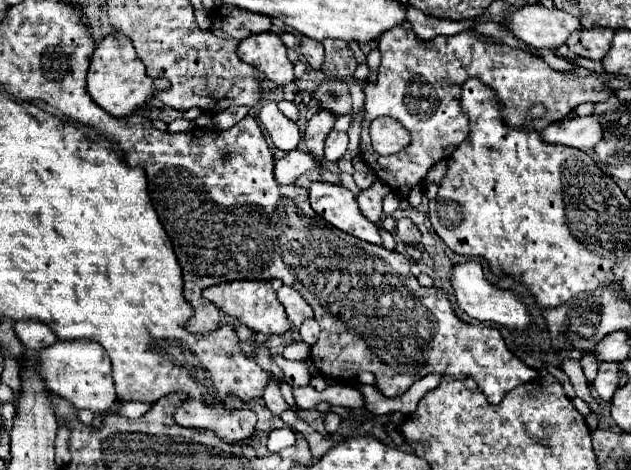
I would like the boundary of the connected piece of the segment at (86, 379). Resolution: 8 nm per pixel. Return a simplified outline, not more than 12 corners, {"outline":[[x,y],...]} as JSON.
{"outline":[[59,340],[39,374],[75,410],[105,414],[117,400],[97,342]]}

